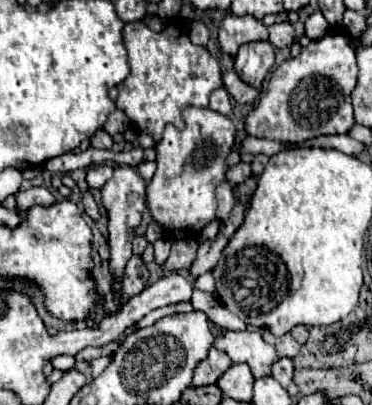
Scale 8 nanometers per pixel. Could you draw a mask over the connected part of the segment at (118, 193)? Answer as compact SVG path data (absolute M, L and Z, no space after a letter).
M116 165L112 179L102 187L102 203L108 211L108 241L110 241L110 275L112 275L112 291L114 291L114 303L120 307L122 299L122 277L124 277L124 267L128 259L132 257L132 237L134 229L142 221L142 213L146 209L146 187L142 177L128 165Z

